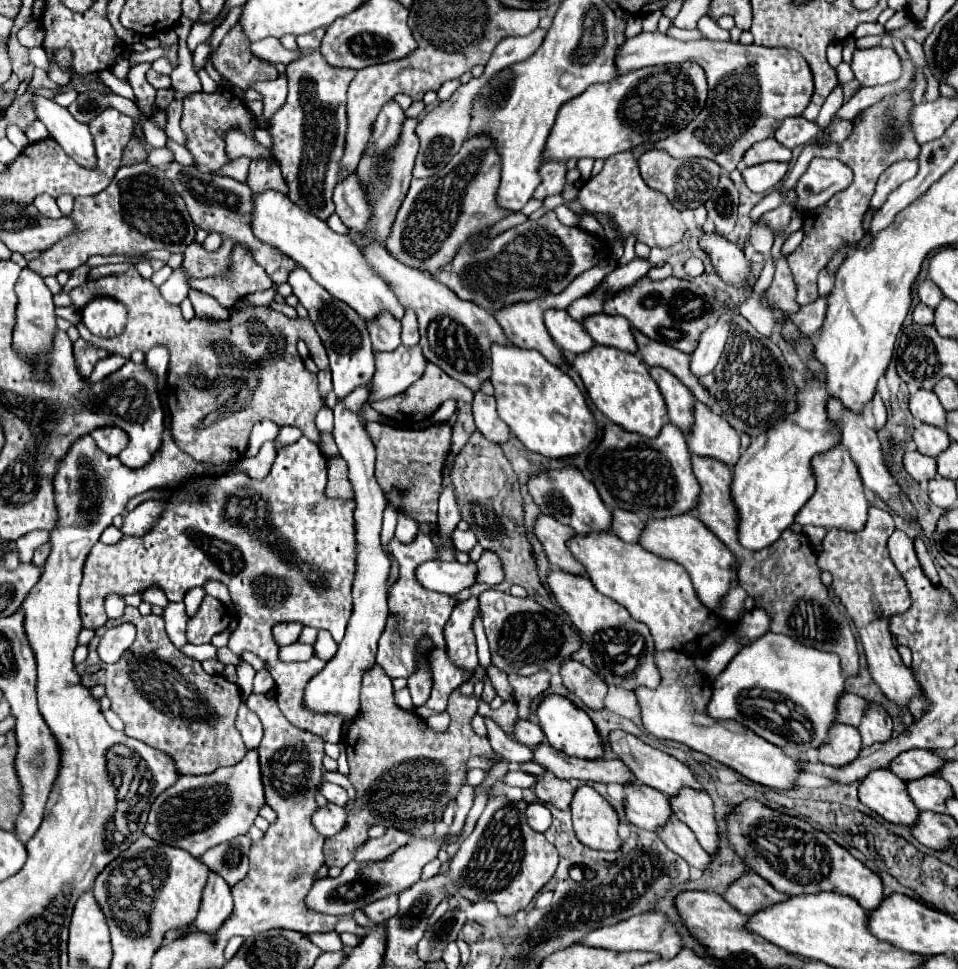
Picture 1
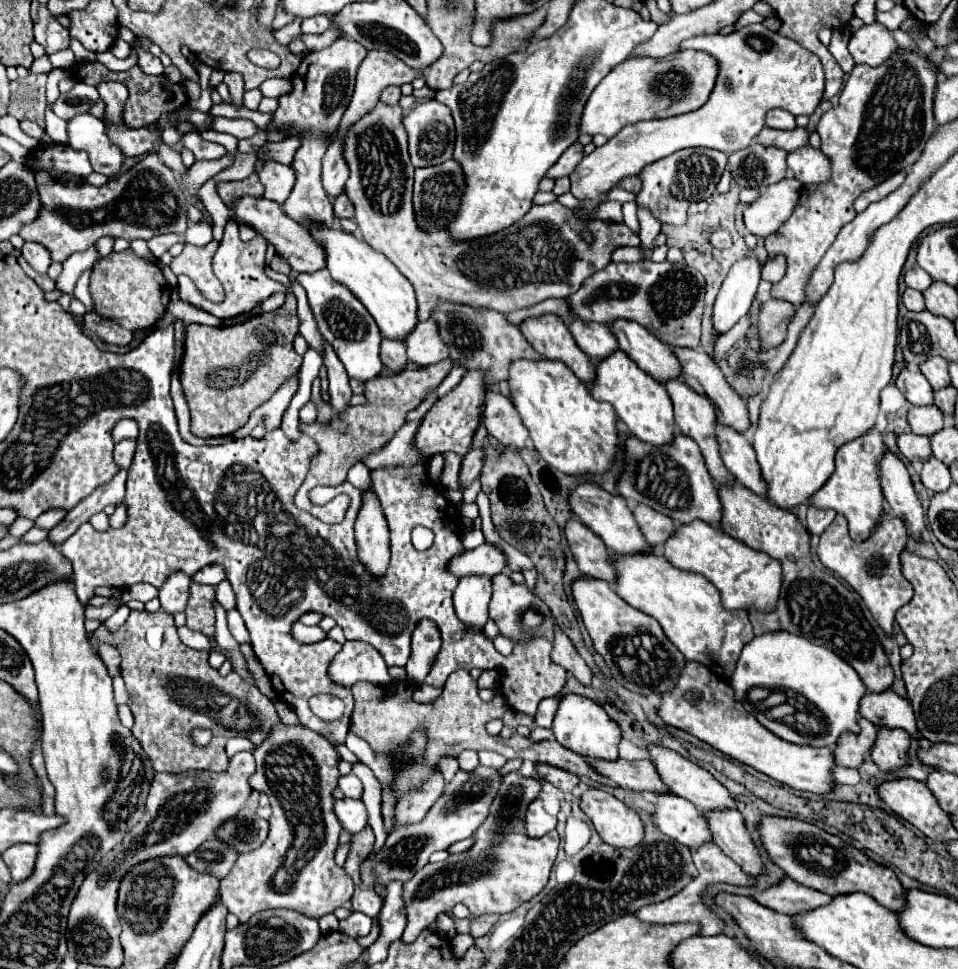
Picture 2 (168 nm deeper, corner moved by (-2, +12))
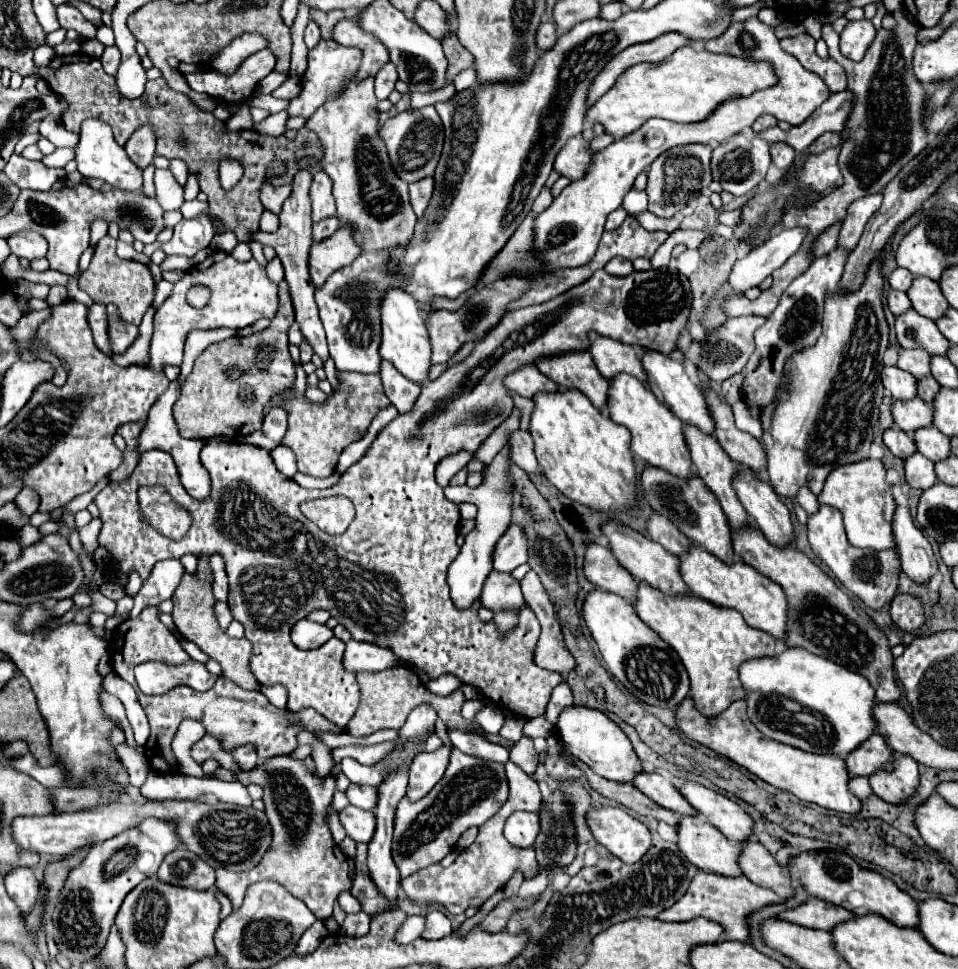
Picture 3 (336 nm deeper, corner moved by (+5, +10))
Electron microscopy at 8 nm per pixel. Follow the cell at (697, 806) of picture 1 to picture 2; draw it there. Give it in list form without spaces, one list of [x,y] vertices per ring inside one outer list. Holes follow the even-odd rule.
[[[737,810],[735,812],[707,812],[705,816],[711,824],[713,842],[733,862],[737,862],[749,876],[761,876],[767,872],[767,868],[761,862],[761,854],[753,844],[753,838],[749,830],[745,828],[745,820]]]

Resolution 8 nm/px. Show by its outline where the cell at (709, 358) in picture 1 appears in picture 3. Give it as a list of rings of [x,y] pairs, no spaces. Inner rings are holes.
[[[804,228],[782,230],[782,234],[770,236],[764,244],[756,246],[748,256],[736,260],[728,284],[736,294],[744,294],[748,288],[760,286],[760,282],[780,268],[802,244],[806,236]]]

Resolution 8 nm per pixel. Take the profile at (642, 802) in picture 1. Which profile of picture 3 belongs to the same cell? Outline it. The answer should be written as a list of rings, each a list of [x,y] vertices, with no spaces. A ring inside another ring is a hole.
[[[688,814],[680,818],[680,826],[676,828],[678,834],[678,846],[680,852],[698,868],[708,870],[708,872],[716,872],[716,874],[724,874],[724,876],[740,876],[740,868],[738,868],[738,854],[740,854],[740,846],[736,842],[730,842],[720,830],[716,830],[706,818],[700,818],[700,814]]]

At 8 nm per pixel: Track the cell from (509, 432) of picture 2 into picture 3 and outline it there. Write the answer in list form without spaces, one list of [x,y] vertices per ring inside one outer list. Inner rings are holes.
[[[524,430],[510,432],[506,444],[510,448],[510,460],[514,464],[518,464],[528,474],[538,470],[538,462],[536,462],[536,456],[534,456],[534,442],[532,442],[528,432],[524,432]]]

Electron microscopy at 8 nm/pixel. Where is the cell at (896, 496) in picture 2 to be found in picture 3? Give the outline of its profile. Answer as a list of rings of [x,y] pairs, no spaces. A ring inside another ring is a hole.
[[[896,506],[894,520],[892,520],[892,532],[894,532],[896,546],[898,546],[902,570],[914,582],[928,582],[936,574],[938,564],[936,564],[930,542],[914,526],[914,520],[906,506]]]

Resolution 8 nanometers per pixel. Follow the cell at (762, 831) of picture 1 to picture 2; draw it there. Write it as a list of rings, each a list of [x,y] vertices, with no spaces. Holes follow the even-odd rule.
[[[765,816],[759,824],[759,832],[767,854],[791,880],[813,890],[825,892],[829,896],[865,892],[893,912],[901,912],[905,908],[905,888],[897,880],[895,872],[887,866],[869,860],[861,850],[845,844],[841,838],[831,836],[813,824],[799,822],[795,818],[775,816]]]

